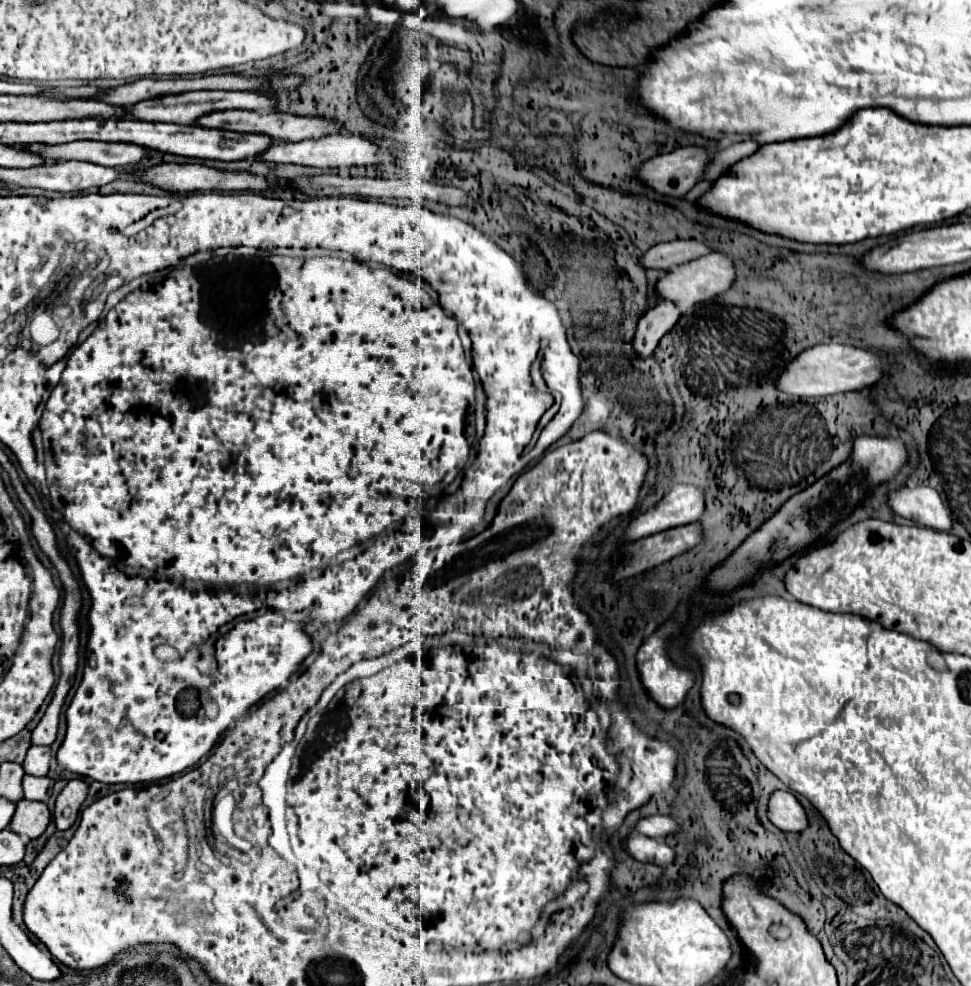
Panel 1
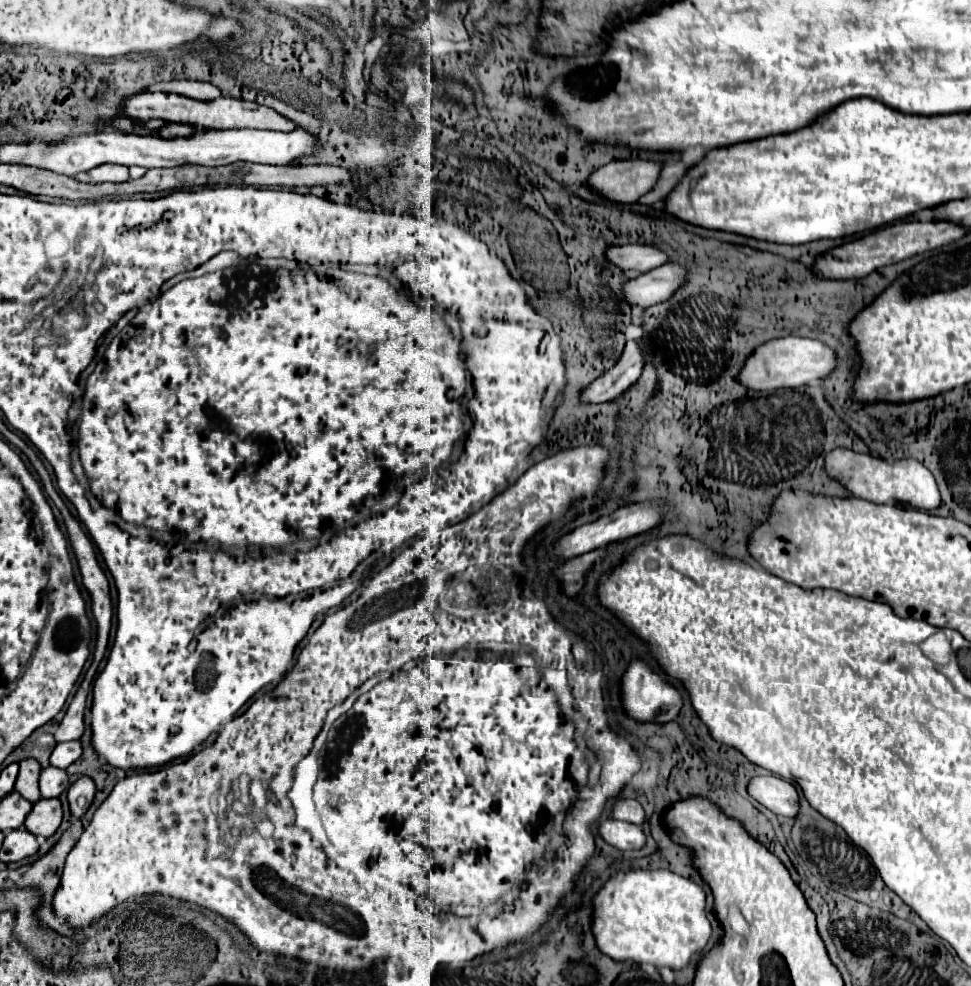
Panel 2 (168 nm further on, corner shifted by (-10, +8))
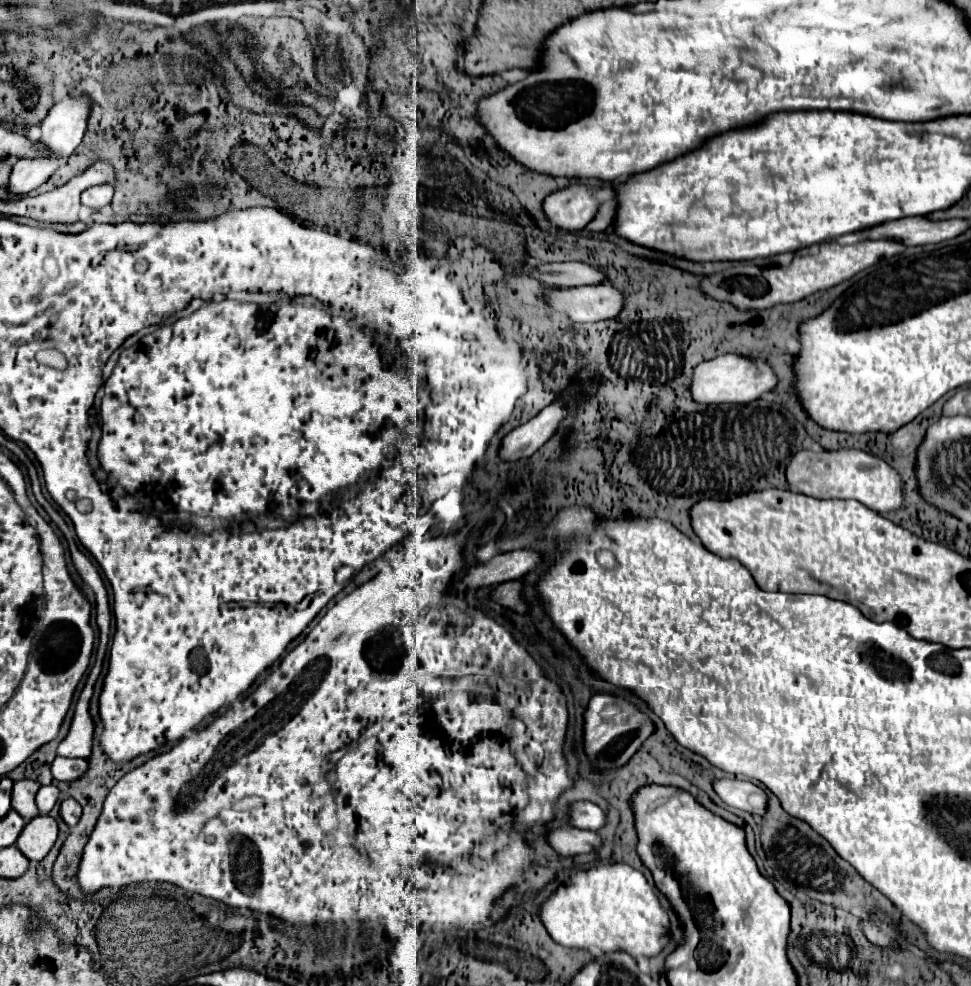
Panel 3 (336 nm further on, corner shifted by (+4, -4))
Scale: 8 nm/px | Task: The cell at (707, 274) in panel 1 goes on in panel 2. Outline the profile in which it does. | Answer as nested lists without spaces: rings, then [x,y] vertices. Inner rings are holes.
[[[678,264],[658,266],[622,284],[622,294],[630,300],[630,306],[648,308],[652,304],[668,300],[684,282],[686,270]]]

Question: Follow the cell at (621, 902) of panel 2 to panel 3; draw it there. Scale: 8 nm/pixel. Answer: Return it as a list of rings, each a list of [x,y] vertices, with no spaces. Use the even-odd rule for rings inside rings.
[[[606,864],[596,866],[588,872],[576,872],[570,876],[566,884],[562,884],[542,906],[542,922],[548,926],[550,936],[566,946],[566,948],[582,948],[592,952],[626,952],[632,958],[654,958],[658,956],[670,942],[670,918],[662,908],[658,896],[654,894],[652,886],[646,882],[646,876],[634,870],[628,864]]]

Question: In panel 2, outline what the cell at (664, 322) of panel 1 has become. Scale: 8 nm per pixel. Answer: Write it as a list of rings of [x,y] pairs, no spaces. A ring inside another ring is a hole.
[[[626,342],[626,348],[618,364],[614,364],[610,372],[604,372],[598,380],[594,380],[594,384],[590,384],[590,388],[586,388],[586,392],[582,392],[582,402],[602,404],[614,400],[640,378],[642,366],[644,366],[644,356],[640,344]]]

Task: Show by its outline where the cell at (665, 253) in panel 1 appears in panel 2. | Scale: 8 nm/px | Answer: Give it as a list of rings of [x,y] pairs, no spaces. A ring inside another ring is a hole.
[[[640,244],[610,246],[610,248],[606,248],[606,258],[614,266],[622,268],[622,272],[626,272],[626,274],[648,272],[652,268],[668,264],[666,252],[662,252],[654,246],[640,246]]]

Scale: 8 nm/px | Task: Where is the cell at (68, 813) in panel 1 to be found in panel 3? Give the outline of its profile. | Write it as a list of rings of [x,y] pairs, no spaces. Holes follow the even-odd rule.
[[[66,798],[60,804],[60,816],[62,816],[62,820],[68,826],[74,826],[80,820],[80,816],[82,816],[82,808],[80,808],[80,804],[74,798]]]

